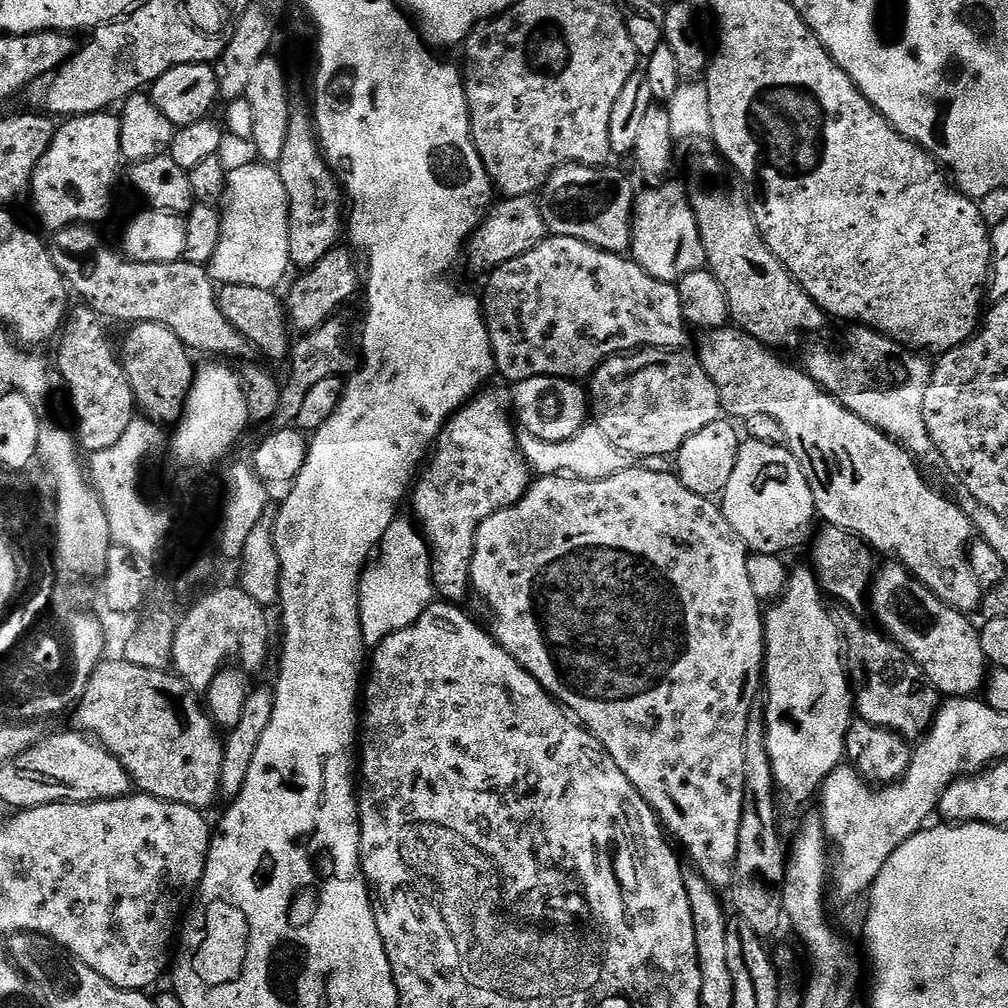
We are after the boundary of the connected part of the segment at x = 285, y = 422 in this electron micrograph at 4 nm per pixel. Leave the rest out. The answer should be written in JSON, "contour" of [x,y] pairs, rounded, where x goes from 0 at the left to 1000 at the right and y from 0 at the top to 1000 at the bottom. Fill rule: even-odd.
{"contour":[[[330,315],[322,319],[318,325],[305,330],[298,338],[289,344],[290,349],[290,374],[285,378],[281,378],[278,387],[278,402],[272,414],[273,420],[279,425],[288,425],[294,421],[296,415],[296,407],[300,407],[300,398],[303,397],[304,391],[308,391],[310,384],[314,379],[319,379],[319,375],[327,375],[328,373],[340,374],[342,371],[348,370],[351,365],[351,357],[349,361],[349,349],[345,346],[345,325],[337,318],[337,315]]]}

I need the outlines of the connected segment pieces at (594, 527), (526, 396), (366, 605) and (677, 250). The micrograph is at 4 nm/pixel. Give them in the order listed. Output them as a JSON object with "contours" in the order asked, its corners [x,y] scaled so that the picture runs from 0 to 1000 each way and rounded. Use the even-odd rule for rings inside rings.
{"contours":[[[[621,462],[616,468],[611,468],[605,474],[597,474],[596,476],[572,476],[563,470],[554,472],[537,472],[525,483],[525,486],[519,494],[516,495],[510,502],[494,506],[490,510],[486,510],[486,514],[482,514],[482,518],[478,518],[474,524],[472,537],[470,538],[470,546],[468,547],[468,569],[466,572],[466,583],[470,588],[480,594],[480,599],[489,607],[492,612],[486,618],[486,626],[491,635],[496,638],[498,645],[502,645],[502,649],[506,649],[506,653],[510,653],[516,660],[521,663],[530,674],[541,683],[543,687],[551,692],[578,721],[582,722],[594,738],[598,738],[599,742],[605,748],[605,752],[609,752],[609,756],[617,768],[621,768],[621,772],[625,772],[625,776],[631,781],[633,786],[637,788],[637,792],[651,806],[651,813],[661,822],[662,828],[669,831],[670,836],[676,842],[687,848],[691,859],[698,861],[697,868],[705,873],[707,878],[721,878],[725,874],[727,866],[727,858],[730,855],[730,848],[734,843],[734,825],[738,822],[740,799],[742,798],[742,780],[740,772],[740,724],[742,723],[742,715],[747,713],[746,693],[750,690],[750,686],[755,686],[756,672],[758,669],[758,612],[759,608],[754,607],[755,592],[748,589],[748,580],[744,578],[744,565],[742,564],[742,554],[744,545],[738,540],[738,535],[730,529],[728,522],[724,522],[724,518],[720,518],[718,513],[718,505],[709,495],[693,492],[688,490],[688,486],[681,486],[681,482],[675,477],[674,472],[663,466],[650,468],[649,466],[641,466],[637,462]]],[[[548,373],[513,378],[510,382],[511,410],[516,413],[515,420],[525,432],[538,438],[563,438],[575,429],[582,420],[585,409],[582,388],[568,377],[550,376]],[[512,403],[512,405],[511,405]]],[[[394,514],[383,526],[371,555],[357,573],[357,620],[365,641],[406,623],[431,595],[429,550],[416,523],[405,516]]],[[[656,182],[654,185],[643,185],[639,191],[632,193],[627,207],[627,244],[626,257],[641,268],[650,278],[660,278],[662,282],[671,282],[681,272],[691,270],[699,265],[700,248],[696,244],[696,232],[692,226],[687,201],[683,198],[682,189],[671,183]]]]}

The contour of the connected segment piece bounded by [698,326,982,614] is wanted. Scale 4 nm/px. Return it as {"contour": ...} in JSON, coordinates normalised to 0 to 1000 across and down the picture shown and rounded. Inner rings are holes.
{"contour":[[[719,323],[717,325],[708,325],[697,330],[698,333],[694,337],[694,349],[692,348],[692,356],[696,364],[700,367],[700,371],[704,371],[704,375],[708,379],[710,386],[714,388],[714,404],[723,414],[741,415],[748,411],[764,411],[764,415],[768,415],[768,419],[772,419],[776,423],[776,427],[780,427],[780,435],[778,440],[782,447],[788,450],[788,454],[792,454],[792,458],[796,462],[796,466],[802,475],[804,486],[808,490],[808,502],[810,503],[810,511],[816,517],[818,521],[826,524],[834,524],[847,532],[852,532],[862,544],[870,549],[878,548],[881,554],[888,559],[896,560],[909,574],[914,575],[920,583],[931,593],[935,593],[935,597],[941,599],[943,603],[948,603],[951,607],[964,609],[967,603],[971,604],[974,599],[974,584],[970,573],[966,573],[966,565],[960,557],[962,541],[966,535],[966,525],[962,514],[958,514],[958,510],[948,499],[947,495],[936,492],[933,488],[928,488],[923,481],[917,480],[918,469],[915,467],[914,461],[910,459],[906,452],[903,451],[895,441],[890,440],[888,437],[884,437],[877,429],[872,429],[867,423],[863,423],[861,419],[855,419],[855,415],[851,415],[849,411],[839,407],[837,403],[832,401],[822,389],[813,385],[809,379],[802,374],[802,370],[793,364],[788,365],[784,361],[777,361],[772,354],[769,353],[765,344],[753,341],[751,337],[744,331],[740,331],[736,326],[729,323]]]}

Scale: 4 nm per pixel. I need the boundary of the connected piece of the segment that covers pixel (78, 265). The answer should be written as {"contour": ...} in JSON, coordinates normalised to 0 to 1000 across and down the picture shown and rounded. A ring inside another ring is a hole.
{"contour":[[[76,224],[73,226],[63,226],[57,230],[51,231],[50,234],[50,249],[52,252],[52,259],[54,264],[58,264],[58,268],[62,272],[62,276],[67,280],[67,285],[72,291],[75,290],[80,294],[78,296],[84,303],[90,305],[96,313],[102,315],[104,318],[108,317],[120,317],[123,323],[134,323],[137,321],[160,321],[165,323],[169,327],[173,327],[173,331],[177,331],[177,335],[183,340],[184,345],[189,347],[191,350],[194,349],[211,349],[211,354],[214,355],[226,355],[222,353],[235,353],[238,357],[246,357],[242,359],[250,359],[254,352],[256,352],[256,346],[253,341],[250,341],[244,335],[244,331],[240,331],[238,328],[232,324],[229,319],[224,315],[224,312],[220,312],[218,307],[218,300],[216,297],[216,286],[212,281],[211,277],[207,273],[207,267],[200,262],[190,262],[188,259],[181,257],[174,258],[168,262],[154,262],[153,260],[135,260],[134,258],[128,258],[126,254],[120,252],[118,249],[115,250],[111,246],[106,246],[103,243],[103,238],[101,235],[95,231],[96,227],[91,224]]]}

